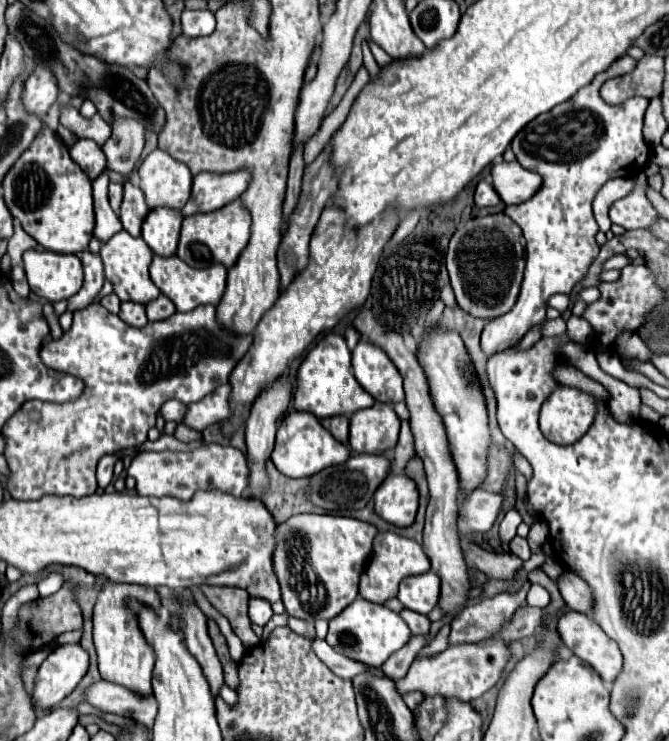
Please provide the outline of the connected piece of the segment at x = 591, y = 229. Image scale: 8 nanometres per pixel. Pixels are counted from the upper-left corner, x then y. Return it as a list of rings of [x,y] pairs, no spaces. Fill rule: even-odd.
[[[629,55],[617,59],[609,71],[599,73],[587,87],[583,87],[577,95],[573,95],[573,99],[553,107],[549,113],[539,115],[537,119],[533,119],[533,123],[527,123],[523,127],[521,133],[517,133],[513,137],[511,149],[517,157],[517,161],[525,167],[531,169],[535,173],[539,173],[543,177],[543,187],[525,203],[521,205],[509,205],[505,209],[505,213],[521,227],[523,237],[527,241],[525,249],[527,249],[527,267],[525,267],[525,277],[523,277],[523,287],[519,293],[517,303],[513,305],[513,309],[493,321],[489,321],[483,329],[481,335],[481,347],[487,355],[493,355],[495,351],[507,349],[515,343],[521,341],[521,337],[539,321],[545,319],[545,309],[547,309],[547,301],[551,295],[555,293],[571,293],[571,289],[575,287],[575,283],[579,283],[591,263],[595,261],[595,257],[599,255],[599,245],[595,241],[595,233],[599,231],[599,225],[593,217],[593,209],[591,209],[591,201],[595,197],[595,193],[609,181],[615,177],[633,177],[633,173],[643,171],[643,167],[649,161],[649,145],[643,139],[643,115],[645,109],[649,105],[649,99],[645,97],[631,97],[621,105],[607,105],[601,95],[599,95],[599,87],[617,75],[629,73],[633,71],[633,67],[637,65],[637,61]]]

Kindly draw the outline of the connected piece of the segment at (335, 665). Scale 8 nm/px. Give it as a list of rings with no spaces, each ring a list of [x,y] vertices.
[[[313,639],[311,649],[315,651],[315,655],[317,655],[337,677],[351,679],[351,677],[355,677],[357,673],[363,673],[363,671],[369,669],[367,665],[357,663],[357,661],[353,661],[353,659],[347,659],[345,655],[333,651],[333,649],[327,645],[325,639]]]

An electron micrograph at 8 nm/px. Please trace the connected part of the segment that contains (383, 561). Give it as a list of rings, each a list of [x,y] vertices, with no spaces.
[[[391,531],[379,533],[373,541],[373,555],[361,575],[359,595],[371,603],[385,603],[387,599],[397,597],[397,587],[405,577],[427,573],[429,567],[431,567],[429,559],[417,541],[407,539],[403,535],[397,535],[397,533],[391,533]]]

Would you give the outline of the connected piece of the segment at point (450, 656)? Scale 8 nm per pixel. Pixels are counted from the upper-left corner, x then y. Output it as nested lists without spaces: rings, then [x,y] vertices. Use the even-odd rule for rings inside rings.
[[[501,639],[449,645],[443,653],[437,653],[431,657],[421,657],[419,661],[413,661],[407,677],[397,681],[395,685],[397,685],[399,693],[421,691],[425,695],[459,697],[461,701],[473,701],[499,681],[509,659],[511,659],[511,649],[509,649],[509,645],[501,643]]]

